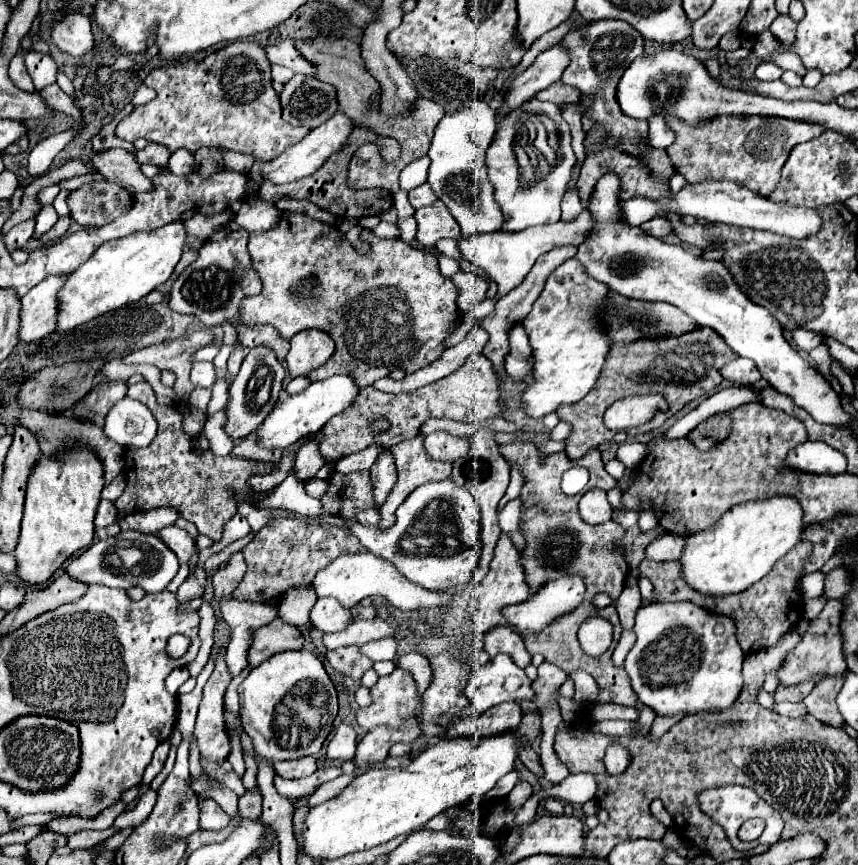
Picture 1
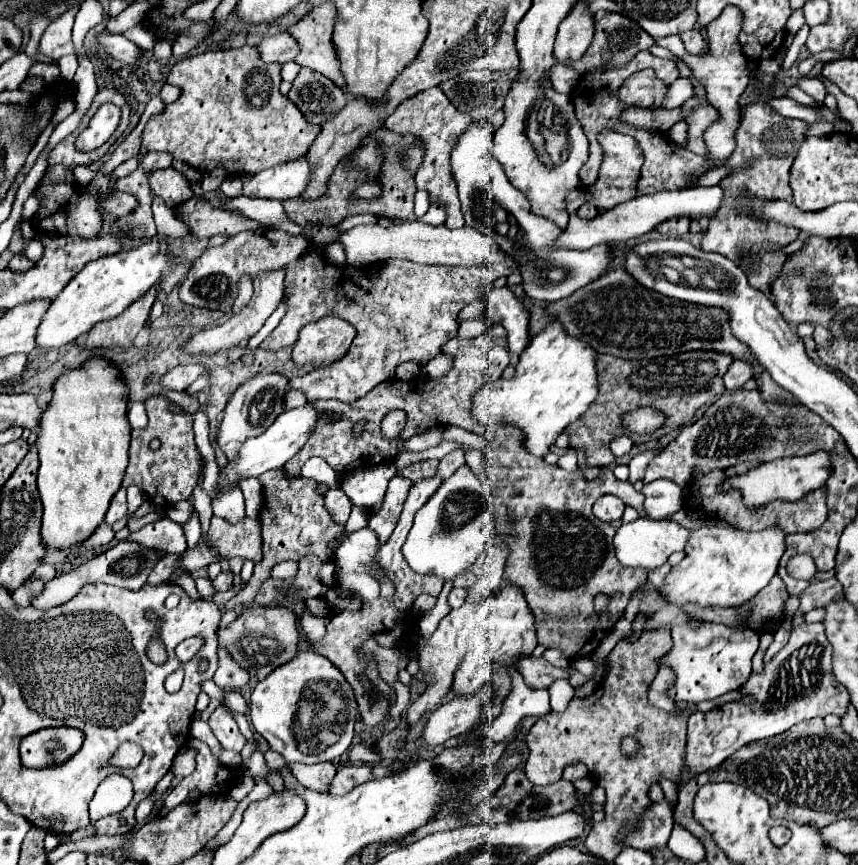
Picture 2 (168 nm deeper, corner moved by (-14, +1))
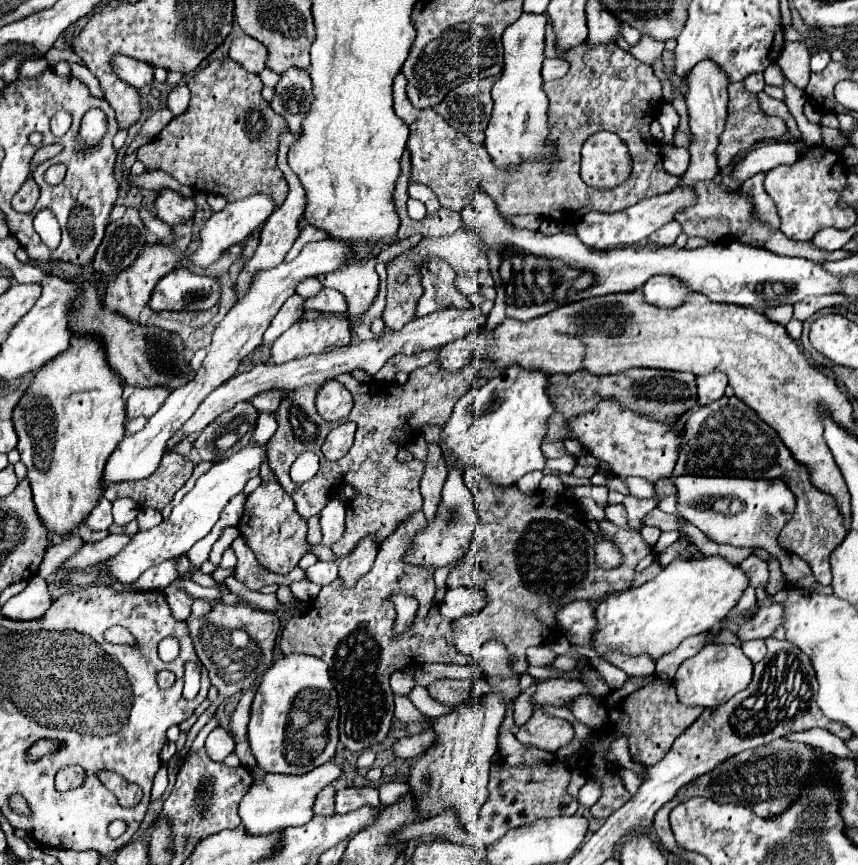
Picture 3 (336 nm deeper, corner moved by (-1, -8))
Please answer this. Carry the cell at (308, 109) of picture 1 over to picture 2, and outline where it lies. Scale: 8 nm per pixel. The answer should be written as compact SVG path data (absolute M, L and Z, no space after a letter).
M301 67L287 97L297 105L305 119L315 125L339 113L347 103L341 87L309 67Z

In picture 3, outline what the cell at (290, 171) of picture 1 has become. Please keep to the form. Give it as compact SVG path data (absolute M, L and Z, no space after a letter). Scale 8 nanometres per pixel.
M250 194L242 200L236 200L236 202L228 202L224 210L212 214L212 218L204 224L204 228L200 230L200 248L192 254L192 260L198 264L198 266L208 266L212 264L214 260L220 258L220 254L224 250L228 250L232 244L238 244L240 240L244 240L246 236L250 236L250 232L254 228L258 228L260 224L266 222L266 218L270 218L270 214L274 212L276 204L274 204L274 198L270 194Z

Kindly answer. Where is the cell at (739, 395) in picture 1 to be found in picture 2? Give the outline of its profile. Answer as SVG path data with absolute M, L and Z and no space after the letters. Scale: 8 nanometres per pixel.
M645 451L645 453L639 453L639 455L635 455L631 461L629 461L629 469L631 469L631 473L629 473L629 483L633 485L633 483L637 483L637 481L641 481L643 479L643 475L645 475L645 465L647 465L647 461L651 461L653 459L653 455L655 455L657 451Z

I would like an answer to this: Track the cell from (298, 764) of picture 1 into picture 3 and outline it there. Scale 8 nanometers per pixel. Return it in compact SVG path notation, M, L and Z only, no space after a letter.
M322 788L322 792L318 792L316 800L314 800L314 814L320 816L332 816L334 814L334 788Z

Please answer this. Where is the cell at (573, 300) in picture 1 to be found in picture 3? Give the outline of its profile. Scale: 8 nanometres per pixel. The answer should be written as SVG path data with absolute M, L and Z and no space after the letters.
M518 364L508 366L500 376L480 388L468 390L454 406L444 426L442 444L456 458L462 470L474 464L492 482L508 486L532 470L544 470L540 444L548 432L548 420L554 404L548 394L550 376L540 370L526 370Z

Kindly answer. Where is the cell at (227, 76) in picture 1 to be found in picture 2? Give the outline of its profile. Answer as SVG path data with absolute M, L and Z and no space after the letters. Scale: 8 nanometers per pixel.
M251 45L227 51L207 51L177 63L167 77L167 83L181 87L181 97L167 105L167 109L153 117L143 133L143 147L147 151L165 151L173 159L179 159L201 173L209 173L215 167L223 167L227 175L255 175L263 169L279 163L289 163L305 157L311 139L319 133L319 127L305 121L301 111L279 93L279 65L267 65L259 59L259 53Z

